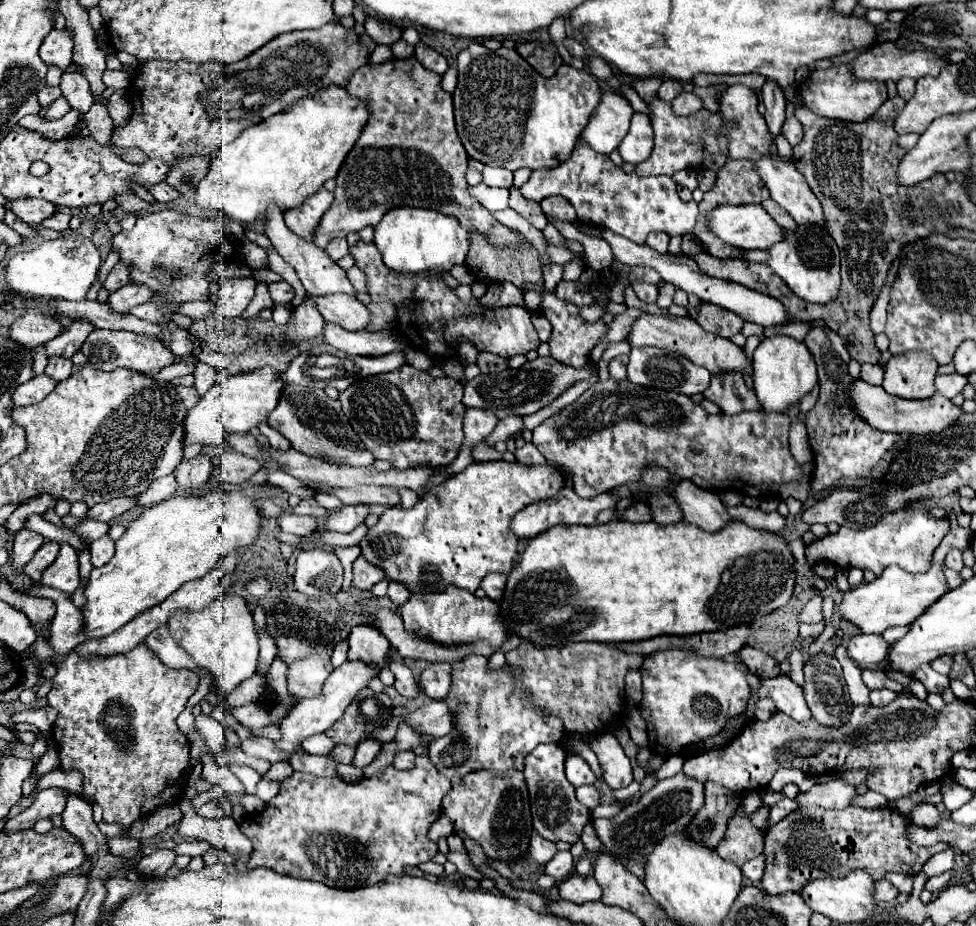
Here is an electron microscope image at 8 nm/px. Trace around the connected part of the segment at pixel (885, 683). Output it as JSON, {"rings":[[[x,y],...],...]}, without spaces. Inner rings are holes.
{"rings":[[[864,669],[864,671],[862,671],[862,679],[864,679],[864,683],[866,683],[868,689],[888,687],[888,689],[894,691],[894,693],[902,693],[902,691],[904,691],[904,687],[902,687],[900,683],[896,683],[896,681],[890,679],[890,677],[886,677],[880,669]]]}

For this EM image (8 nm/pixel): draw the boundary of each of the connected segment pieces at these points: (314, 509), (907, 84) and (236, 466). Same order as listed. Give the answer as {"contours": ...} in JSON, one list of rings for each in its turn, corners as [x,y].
{"contours":[[[[310,497],[310,499],[300,501],[300,505],[292,509],[292,513],[296,513],[296,515],[312,515],[316,519],[324,519],[328,515],[328,509],[324,509],[320,503],[316,503],[314,497]]],[[[902,79],[898,85],[898,95],[904,99],[904,101],[910,101],[914,97],[914,85],[916,81],[914,79]]],[[[222,450],[220,454],[220,482],[226,485],[242,485],[250,479],[262,465],[256,460],[240,453]]]]}

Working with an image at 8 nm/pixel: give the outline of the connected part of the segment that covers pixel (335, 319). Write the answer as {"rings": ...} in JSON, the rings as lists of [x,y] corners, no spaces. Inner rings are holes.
{"rings":[[[334,293],[334,295],[306,295],[314,303],[314,307],[320,311],[324,321],[342,325],[348,331],[360,331],[370,321],[368,309],[352,295]]]}

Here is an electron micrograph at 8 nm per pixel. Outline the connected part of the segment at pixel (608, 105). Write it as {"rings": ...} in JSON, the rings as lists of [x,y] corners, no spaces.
{"rings":[[[606,91],[592,113],[588,127],[582,131],[584,141],[594,151],[610,155],[628,133],[632,113],[634,109],[620,93]]]}

